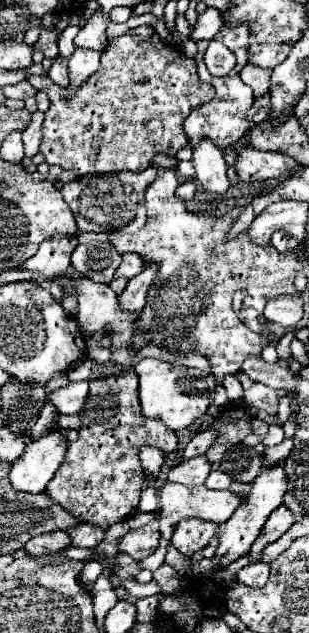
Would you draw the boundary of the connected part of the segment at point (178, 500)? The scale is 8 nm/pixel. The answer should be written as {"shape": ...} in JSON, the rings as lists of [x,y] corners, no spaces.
{"shape":[[[167,482],[163,488],[161,488],[161,496],[159,496],[159,522],[161,522],[161,536],[169,542],[171,540],[171,532],[173,532],[173,524],[177,524],[179,520],[183,518],[191,518],[191,516],[197,516],[197,518],[203,518],[207,522],[215,522],[215,524],[223,524],[227,522],[233,512],[245,502],[245,498],[241,498],[239,494],[231,492],[231,490],[211,490],[207,488],[205,484],[201,486],[183,486],[183,484],[171,484]]]}

